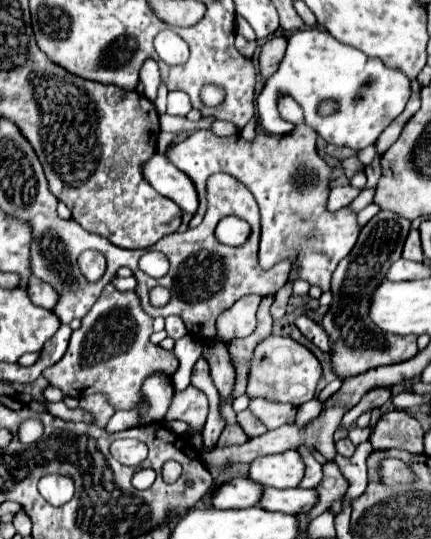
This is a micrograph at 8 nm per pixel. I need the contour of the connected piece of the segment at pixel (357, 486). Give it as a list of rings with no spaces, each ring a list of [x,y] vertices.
[[[362,443],[356,447],[356,453],[350,457],[350,459],[344,459],[344,457],[336,457],[336,465],[340,467],[342,475],[350,481],[350,487],[348,487],[348,501],[354,501],[356,497],[360,497],[360,493],[364,491],[366,487],[366,457],[372,453],[372,445]]]

